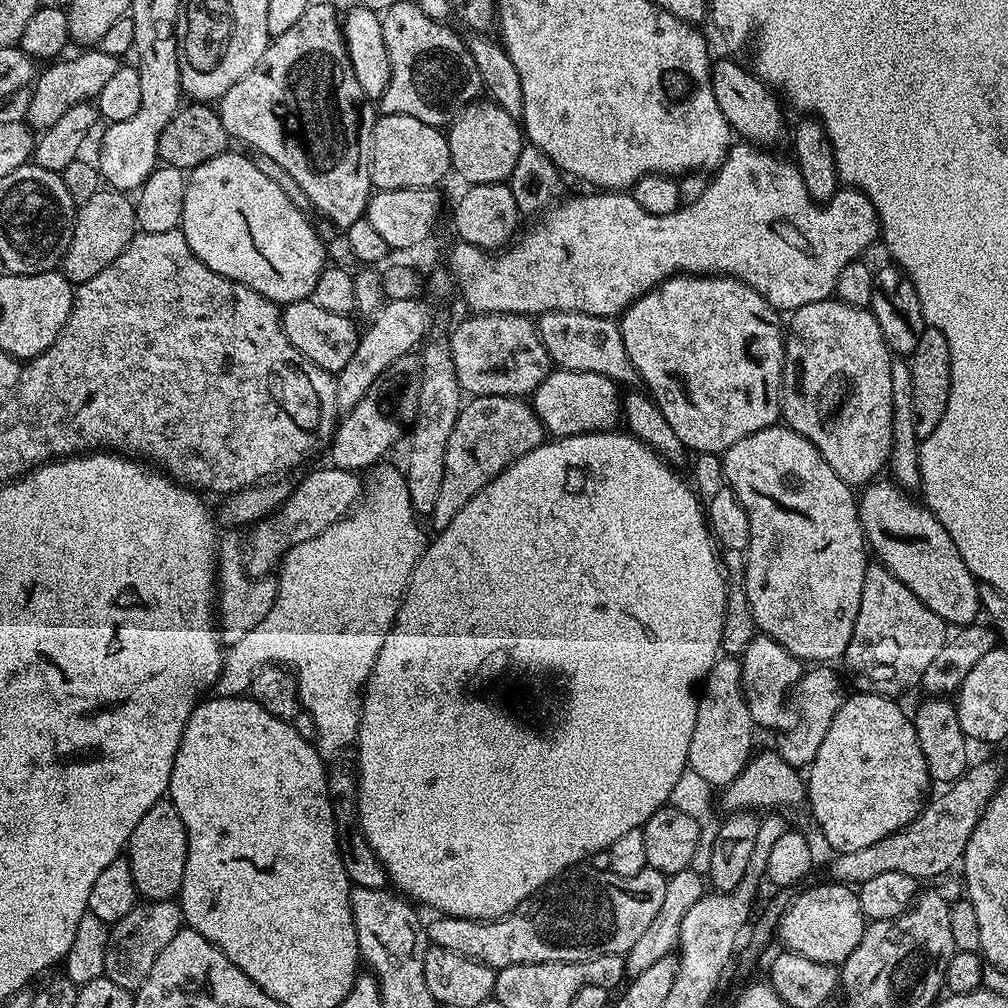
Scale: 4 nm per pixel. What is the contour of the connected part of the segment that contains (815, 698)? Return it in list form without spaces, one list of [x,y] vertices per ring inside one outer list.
[[[820,664],[811,668],[814,669],[810,671],[807,669],[801,675],[790,696],[793,706],[795,704],[800,712],[800,722],[796,728],[794,726],[781,733],[776,745],[776,750],[783,760],[799,768],[811,765],[813,758],[817,756],[818,747],[834,720],[834,715],[841,709],[846,699],[846,691],[844,692],[839,676],[830,669],[833,667]]]

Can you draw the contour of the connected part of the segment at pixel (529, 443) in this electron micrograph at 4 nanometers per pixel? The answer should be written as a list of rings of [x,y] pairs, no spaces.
[[[474,396],[471,397],[461,407],[460,413],[458,414],[458,422],[454,422],[454,430],[450,434],[450,442],[446,442],[446,470],[442,474],[442,487],[440,493],[438,494],[438,503],[434,506],[430,517],[430,523],[436,527],[436,530],[443,530],[446,526],[450,526],[450,518],[454,518],[457,512],[461,512],[466,506],[466,502],[470,502],[470,498],[474,498],[482,491],[482,489],[492,480],[497,480],[499,476],[506,471],[512,463],[514,463],[518,458],[523,456],[530,456],[532,451],[538,447],[541,447],[545,443],[546,433],[542,422],[536,416],[535,410],[532,408],[531,403],[527,399],[517,398],[514,396]]]

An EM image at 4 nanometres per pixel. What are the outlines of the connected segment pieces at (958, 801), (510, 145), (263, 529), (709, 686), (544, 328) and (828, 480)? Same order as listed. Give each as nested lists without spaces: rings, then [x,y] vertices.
[[[988,759],[981,764],[973,764],[963,776],[943,789],[941,796],[933,795],[925,803],[924,809],[905,828],[900,828],[886,838],[878,838],[871,846],[862,850],[850,850],[833,855],[828,872],[837,884],[859,886],[870,882],[877,874],[910,874],[917,881],[924,882],[931,876],[940,876],[959,865],[964,858],[966,842],[974,834],[974,826],[982,818],[986,806],[1005,779],[1004,768],[996,761]]]
[[[481,98],[457,115],[447,125],[446,135],[450,146],[452,172],[460,175],[465,185],[502,184],[511,181],[514,162],[526,147],[526,137],[517,117],[502,110],[488,98]]]
[[[327,467],[314,469],[297,488],[291,489],[288,499],[275,512],[251,525],[249,532],[252,533],[248,536],[248,544],[246,540],[242,548],[248,575],[267,577],[271,573],[268,571],[271,568],[273,571],[294,546],[322,534],[322,530],[326,530],[357,507],[362,496],[361,477],[344,468]]]
[[[721,655],[709,670],[698,692],[688,767],[712,786],[730,785],[752,759],[752,739],[756,735],[758,729],[752,723],[750,706],[744,697],[740,661],[734,656]]]
[[[558,310],[541,312],[535,326],[542,338],[542,346],[546,346],[548,357],[557,369],[602,374],[617,386],[637,383],[636,367],[630,362],[630,354],[626,354],[626,346],[622,346],[620,326],[613,317]]]
[[[773,426],[763,428],[730,446],[722,453],[724,473],[728,485],[734,490],[742,510],[746,510],[746,518],[750,518],[750,542],[746,549],[748,561],[744,564],[742,583],[746,590],[746,598],[750,602],[750,610],[754,614],[757,629],[763,635],[774,638],[790,654],[794,654],[802,662],[834,662],[844,655],[846,646],[850,646],[850,638],[854,634],[854,622],[858,618],[858,602],[862,602],[862,578],[866,574],[870,563],[869,553],[866,551],[864,527],[860,524],[860,505],[855,491],[822,458],[822,454],[802,434],[798,434],[787,426]]]

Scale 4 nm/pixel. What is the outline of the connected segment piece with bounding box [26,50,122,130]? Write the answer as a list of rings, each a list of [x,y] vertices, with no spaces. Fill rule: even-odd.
[[[80,50],[77,56],[72,56],[69,60],[65,58],[57,59],[49,63],[48,68],[37,75],[31,85],[30,106],[28,107],[27,123],[33,129],[43,130],[54,126],[70,106],[81,102],[95,101],[96,96],[106,86],[106,81],[114,75],[114,70],[122,67],[122,60],[119,56],[111,56],[99,50]]]

